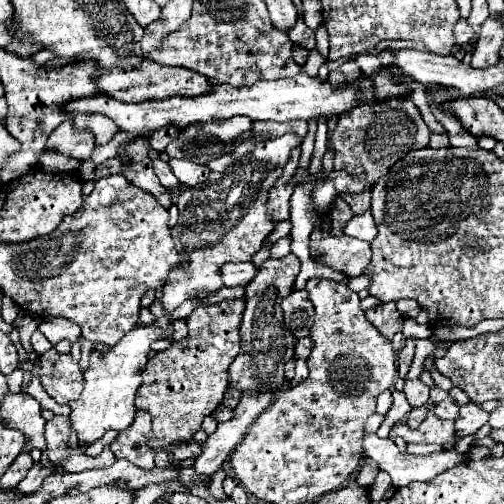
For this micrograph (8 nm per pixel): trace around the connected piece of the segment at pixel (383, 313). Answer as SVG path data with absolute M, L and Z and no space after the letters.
M378 303L376 307L366 311L366 319L388 339L392 339L398 331L402 331L404 321L404 317L396 309L396 303Z

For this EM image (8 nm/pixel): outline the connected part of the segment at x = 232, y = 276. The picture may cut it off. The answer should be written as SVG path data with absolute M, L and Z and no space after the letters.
M224 263L220 269L224 287L236 287L240 283L250 283L250 279L256 275L254 263Z

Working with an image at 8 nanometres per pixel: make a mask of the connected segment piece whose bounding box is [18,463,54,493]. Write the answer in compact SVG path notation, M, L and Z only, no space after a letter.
M36 463L36 465L28 471L28 475L18 483L18 491L22 491L22 493L32 493L32 491L36 491L36 489L42 485L42 479L44 479L46 475L50 475L52 471L54 471L54 469Z

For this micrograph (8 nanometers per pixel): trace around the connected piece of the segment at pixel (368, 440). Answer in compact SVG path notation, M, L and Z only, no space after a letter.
M375 433L364 437L363 448L365 455L373 459L380 470L390 475L392 485L396 489L412 481L430 481L436 475L464 461L464 455L456 451L440 451L440 453L430 453L426 457L416 457L416 455L402 457L393 441L380 439Z

